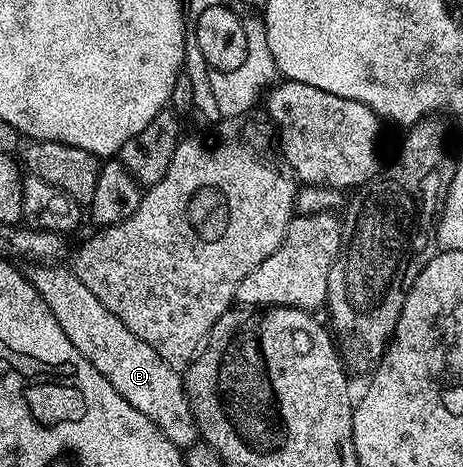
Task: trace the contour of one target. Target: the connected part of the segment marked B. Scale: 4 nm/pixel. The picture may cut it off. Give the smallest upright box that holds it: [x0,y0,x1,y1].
[26,264,197,447]

